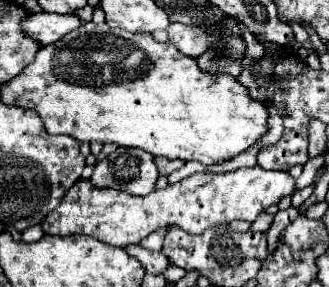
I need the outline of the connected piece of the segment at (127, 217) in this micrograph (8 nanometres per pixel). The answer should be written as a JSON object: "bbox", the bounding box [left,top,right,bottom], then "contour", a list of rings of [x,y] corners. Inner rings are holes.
{"bbox":[41,165,295,247],"contour":[[[259,165],[251,169],[237,169],[227,173],[193,173],[175,185],[155,189],[147,197],[131,197],[113,189],[95,189],[89,179],[79,179],[41,223],[47,235],[69,237],[89,235],[107,245],[127,247],[139,243],[157,229],[181,227],[187,233],[203,233],[217,225],[227,225],[235,219],[253,223],[261,211],[279,203],[281,197],[291,195],[295,179],[285,171],[267,171]]]}

